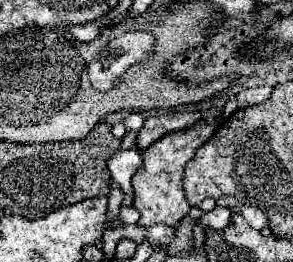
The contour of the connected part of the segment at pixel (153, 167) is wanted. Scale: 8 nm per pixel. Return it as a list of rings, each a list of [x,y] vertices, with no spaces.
[[[215,118],[213,122],[197,120],[195,124],[191,124],[185,130],[177,130],[177,132],[165,134],[163,138],[153,142],[147,150],[143,150],[143,166],[133,174],[133,180],[131,180],[133,190],[135,190],[133,206],[141,214],[137,226],[143,226],[143,228],[153,226],[153,224],[177,226],[179,220],[183,216],[187,216],[191,206],[185,200],[183,182],[181,182],[185,164],[193,158],[195,148],[201,146],[217,128],[219,128],[219,118]]]

